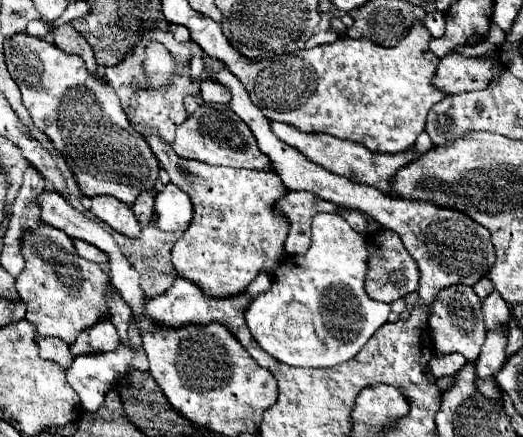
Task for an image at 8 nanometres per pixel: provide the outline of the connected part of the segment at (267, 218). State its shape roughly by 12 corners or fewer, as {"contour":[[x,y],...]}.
{"contour":[[137,127],[193,219],[179,277],[239,295],[283,265],[289,193],[273,171],[175,155]]}

